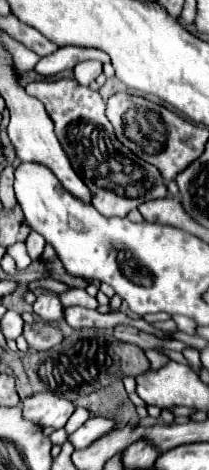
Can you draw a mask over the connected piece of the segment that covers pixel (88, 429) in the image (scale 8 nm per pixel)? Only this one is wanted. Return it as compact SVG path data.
M89 417L75 433L69 435L69 441L75 449L85 449L95 439L99 439L105 433L109 433L113 427L115 427L115 421L111 421L111 419L105 419L105 417Z

